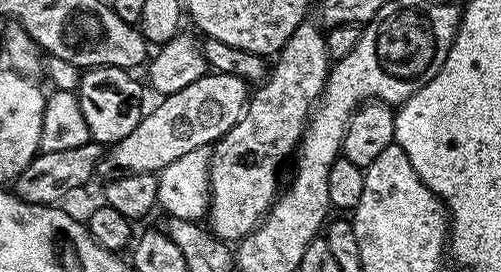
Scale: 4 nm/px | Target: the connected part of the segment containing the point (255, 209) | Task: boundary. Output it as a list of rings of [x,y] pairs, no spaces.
[[[310,23],[296,26],[284,47],[277,52],[266,79],[251,95],[236,126],[213,145],[208,228],[220,240],[240,242],[261,224],[278,198],[278,171],[286,159],[287,163],[295,155],[312,109],[322,95],[332,61],[326,54],[323,29],[317,23]]]

